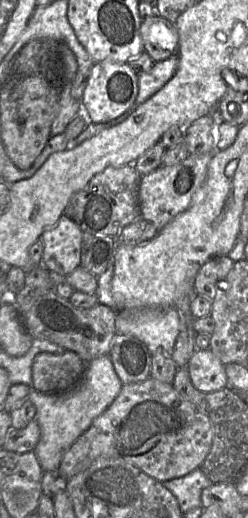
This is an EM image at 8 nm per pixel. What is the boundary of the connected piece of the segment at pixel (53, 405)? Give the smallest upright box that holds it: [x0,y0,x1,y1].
[29,355,122,472]

